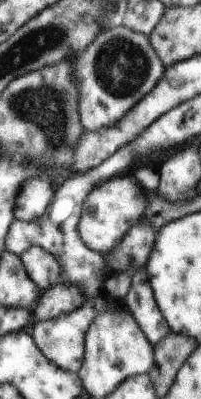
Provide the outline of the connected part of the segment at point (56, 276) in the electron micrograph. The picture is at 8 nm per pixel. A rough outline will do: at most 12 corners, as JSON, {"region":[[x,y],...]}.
{"region":[[40,246],[20,254],[42,293],[61,282],[59,259]]}

